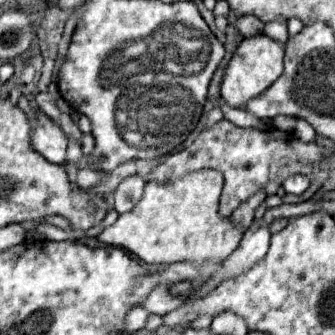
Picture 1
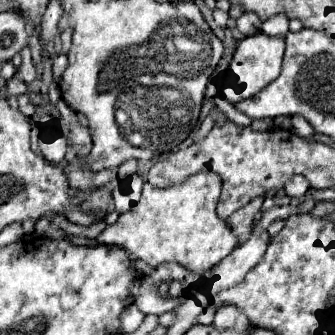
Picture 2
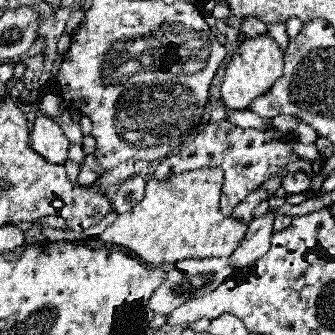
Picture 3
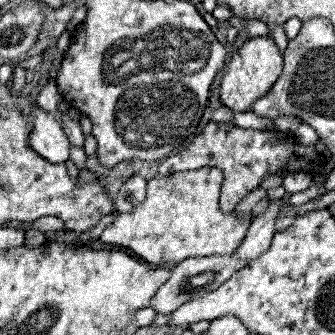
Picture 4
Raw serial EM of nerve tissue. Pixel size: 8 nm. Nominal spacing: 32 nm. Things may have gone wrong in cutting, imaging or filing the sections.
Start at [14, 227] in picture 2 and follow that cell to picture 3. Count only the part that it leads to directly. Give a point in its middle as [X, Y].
[6, 237]

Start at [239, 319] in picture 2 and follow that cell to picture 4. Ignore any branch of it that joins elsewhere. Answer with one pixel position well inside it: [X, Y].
[230, 330]

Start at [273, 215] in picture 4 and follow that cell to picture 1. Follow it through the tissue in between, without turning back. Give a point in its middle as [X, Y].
[257, 240]

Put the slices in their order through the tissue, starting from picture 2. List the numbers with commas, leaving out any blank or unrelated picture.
2, 1, 3, 4

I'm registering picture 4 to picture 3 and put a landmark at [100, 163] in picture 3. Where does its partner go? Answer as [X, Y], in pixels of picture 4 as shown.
[100, 163]

